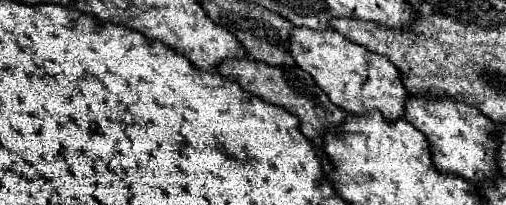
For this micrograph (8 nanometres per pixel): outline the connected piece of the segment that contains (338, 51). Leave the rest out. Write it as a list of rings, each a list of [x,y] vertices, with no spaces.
[[[295,27],[291,31],[289,51],[295,63],[315,79],[315,83],[327,93],[327,97],[331,97],[331,103],[339,105],[343,111],[365,115],[373,109],[379,109],[389,121],[403,117],[405,99],[409,97],[409,93],[401,83],[397,67],[387,61],[387,57],[369,53],[369,49],[363,49],[363,45],[345,39],[337,31],[311,31],[307,27]]]

